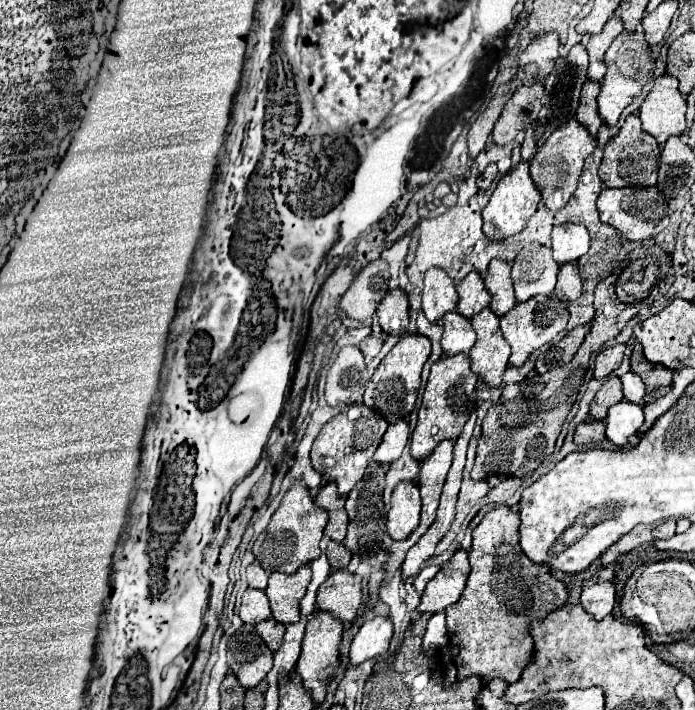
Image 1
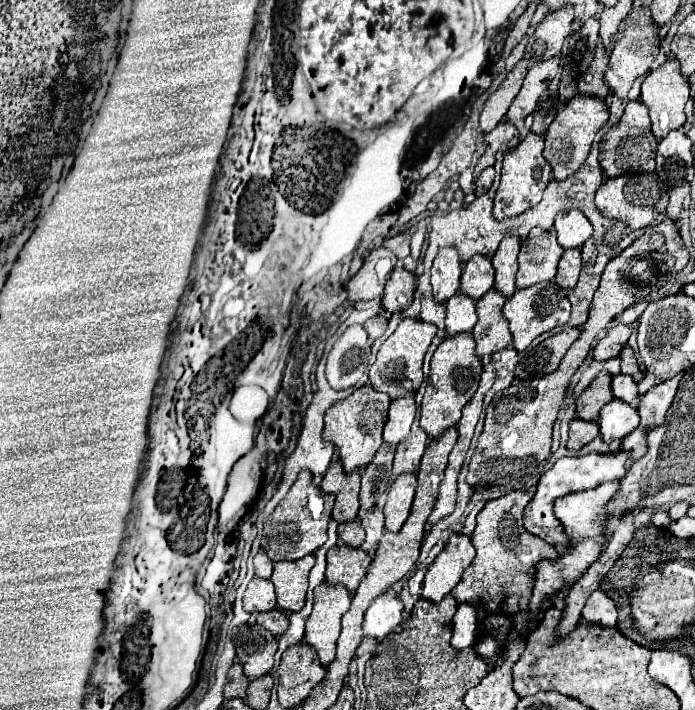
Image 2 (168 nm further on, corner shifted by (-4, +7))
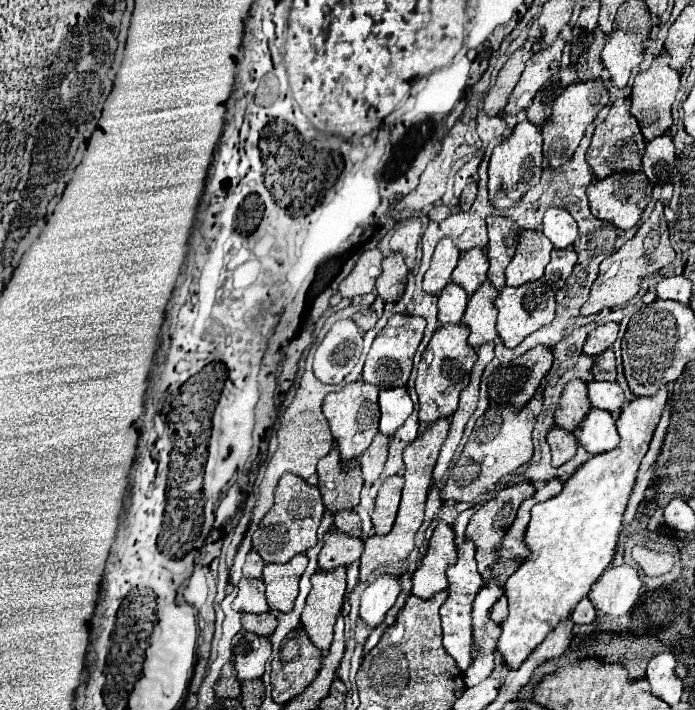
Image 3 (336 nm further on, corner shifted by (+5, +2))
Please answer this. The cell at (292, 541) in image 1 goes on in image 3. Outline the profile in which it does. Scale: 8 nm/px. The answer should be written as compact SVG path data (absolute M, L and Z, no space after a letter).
M291 472L283 474L275 490L273 508L263 516L253 534L253 548L265 562L287 562L295 554L307 552L317 544L317 528L324 512L325 506L317 486L309 486L303 478Z

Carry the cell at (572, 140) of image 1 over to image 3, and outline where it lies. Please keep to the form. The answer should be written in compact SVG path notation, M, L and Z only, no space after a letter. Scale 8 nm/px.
M601 78L587 82L577 80L563 90L563 94L553 104L551 118L543 124L543 156L551 168L559 168L573 158L573 152L579 146L585 128L595 120L595 116L607 102L609 102L609 90Z

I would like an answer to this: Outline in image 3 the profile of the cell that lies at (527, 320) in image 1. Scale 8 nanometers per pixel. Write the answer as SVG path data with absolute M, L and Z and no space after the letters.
M541 280L531 282L531 284L523 284L517 288L505 286L495 300L495 308L499 310L497 332L499 332L499 336L507 348L515 348L529 334L547 326L555 318L555 292Z

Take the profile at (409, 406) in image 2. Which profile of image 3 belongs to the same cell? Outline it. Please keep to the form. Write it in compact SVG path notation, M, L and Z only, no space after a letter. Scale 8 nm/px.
M387 388L379 392L379 406L381 406L381 422L379 432L381 434L395 434L399 426L411 416L413 402L409 398L407 388Z

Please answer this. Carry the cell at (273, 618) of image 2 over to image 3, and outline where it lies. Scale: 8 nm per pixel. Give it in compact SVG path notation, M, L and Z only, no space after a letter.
M271 612L265 614L243 614L241 624L247 632L253 632L257 636L271 636L277 628L277 618Z

